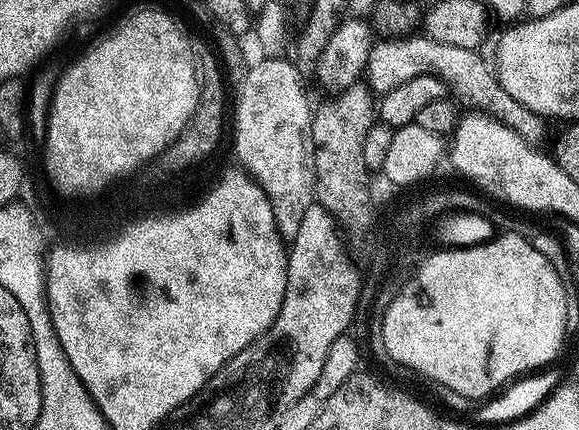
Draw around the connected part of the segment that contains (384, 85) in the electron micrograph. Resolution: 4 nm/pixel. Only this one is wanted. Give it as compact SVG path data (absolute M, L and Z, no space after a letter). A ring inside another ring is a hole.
M409 34L393 38L382 38L370 50L364 73L365 83L371 92L381 94L396 90L396 86L408 82L411 78L420 78L427 74L438 76L467 109L483 112L485 116L496 118L508 126L520 138L528 142L538 142L546 132L547 121L537 116L528 106L516 102L504 86L500 86L495 69L481 55L481 51L464 46L444 46L444 42L429 40L425 34ZM455 92L455 94L454 94ZM462 100L463 101L462 101Z

